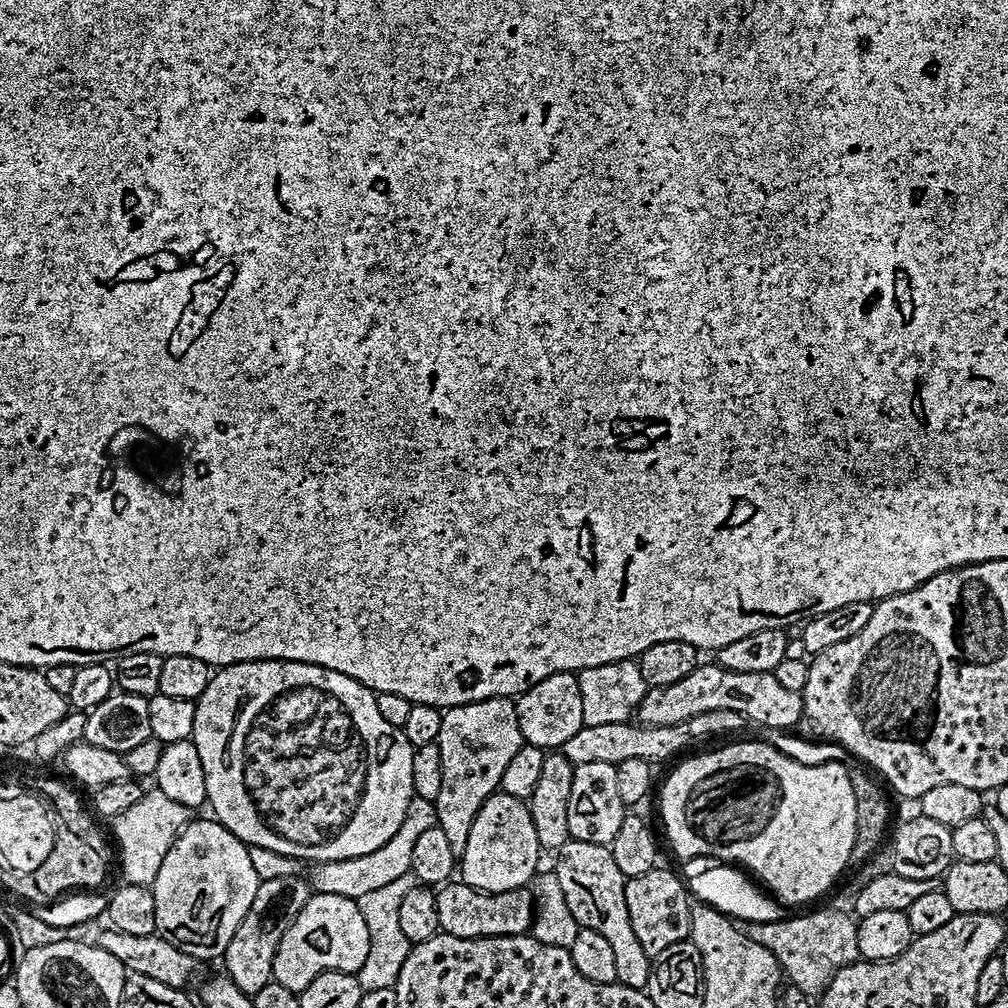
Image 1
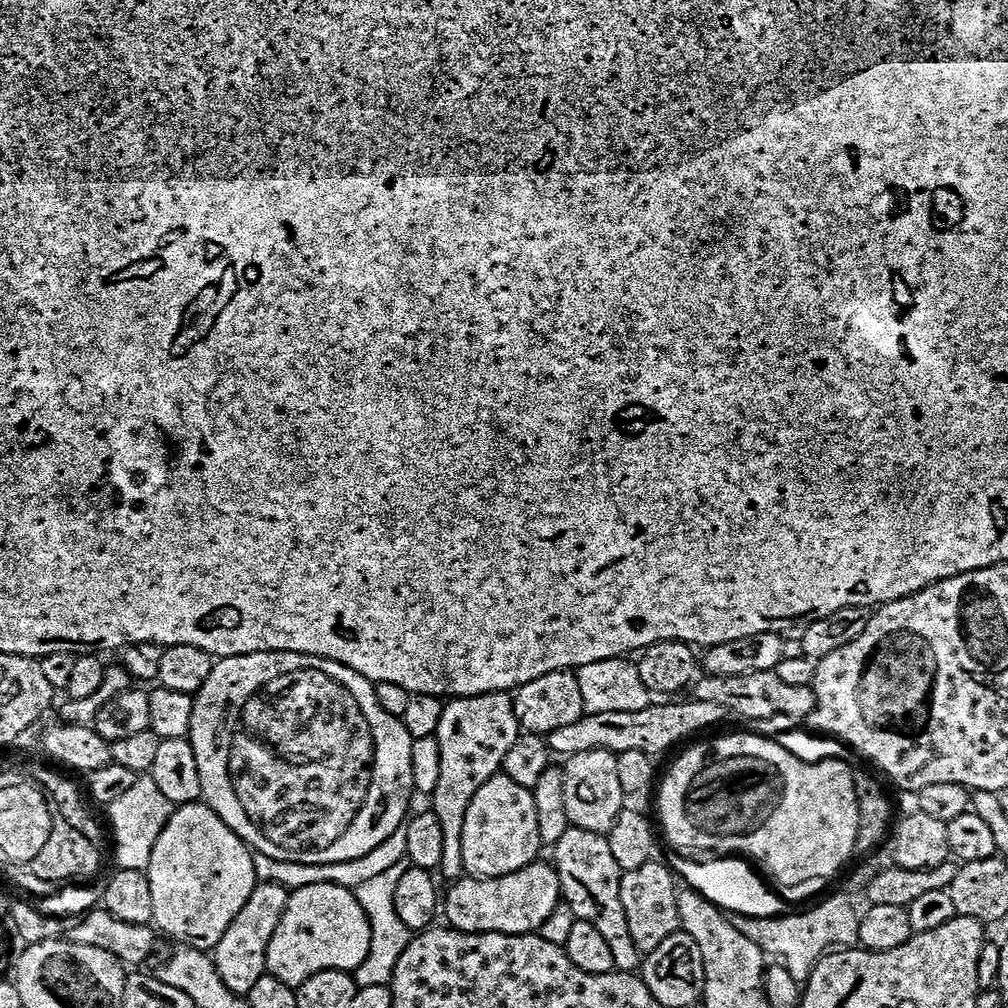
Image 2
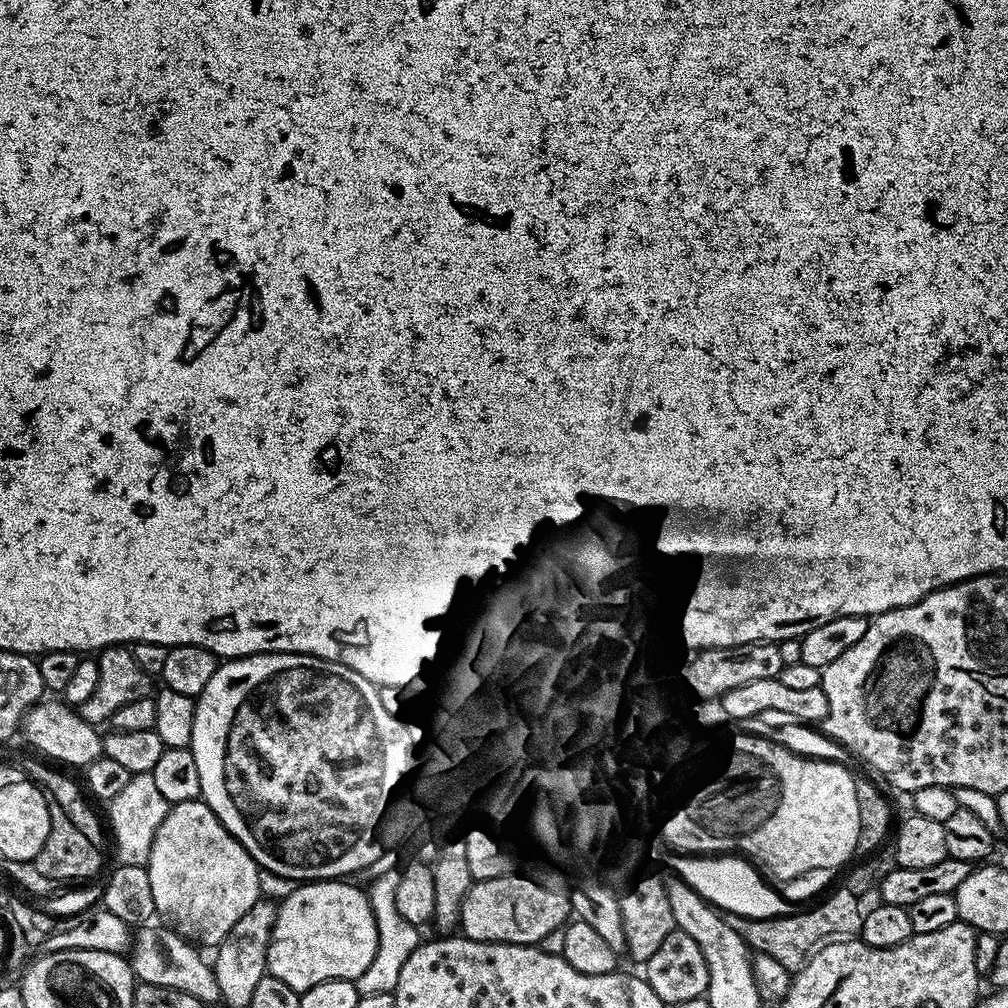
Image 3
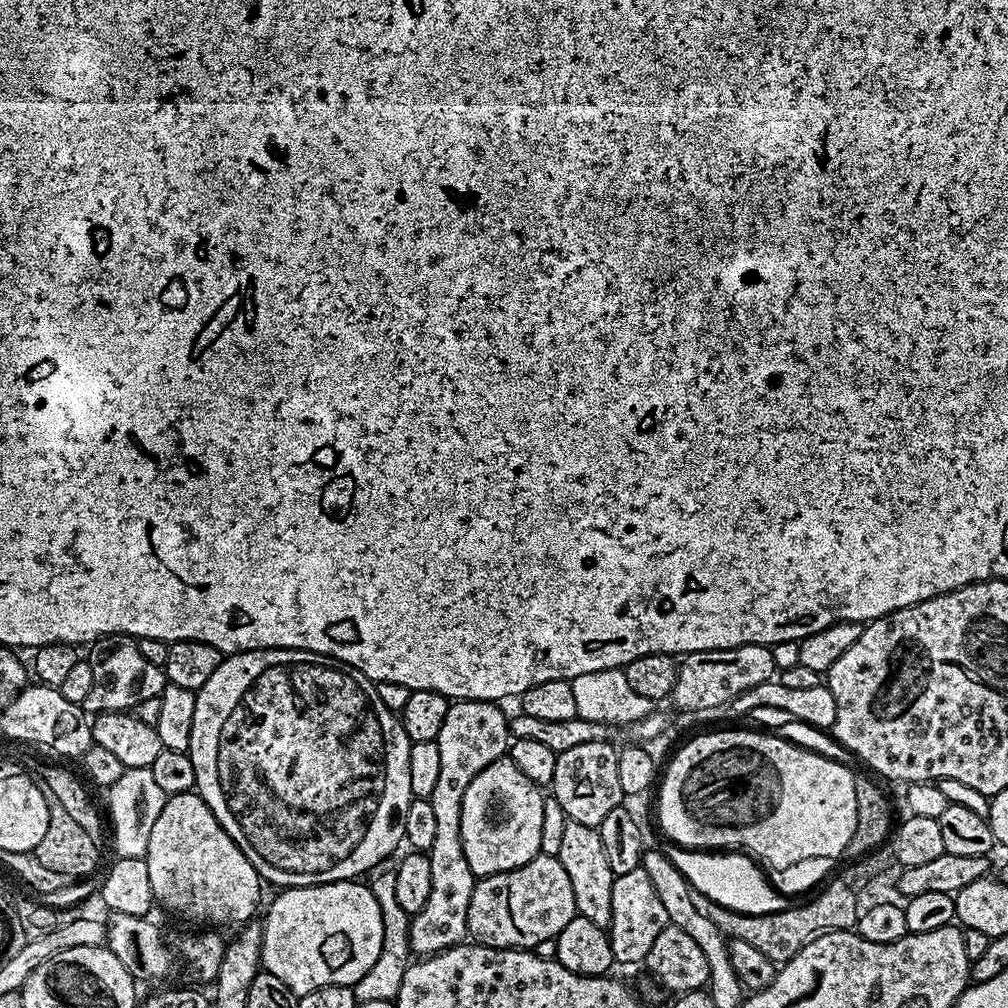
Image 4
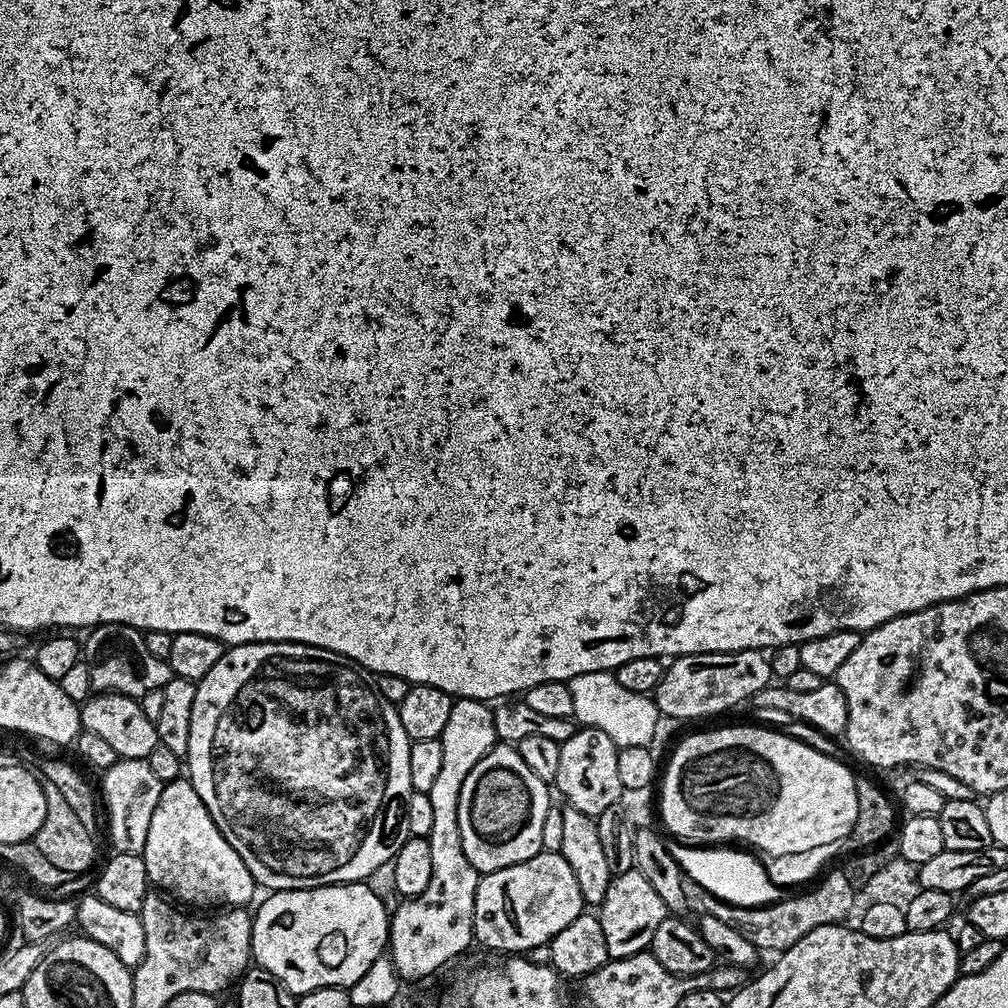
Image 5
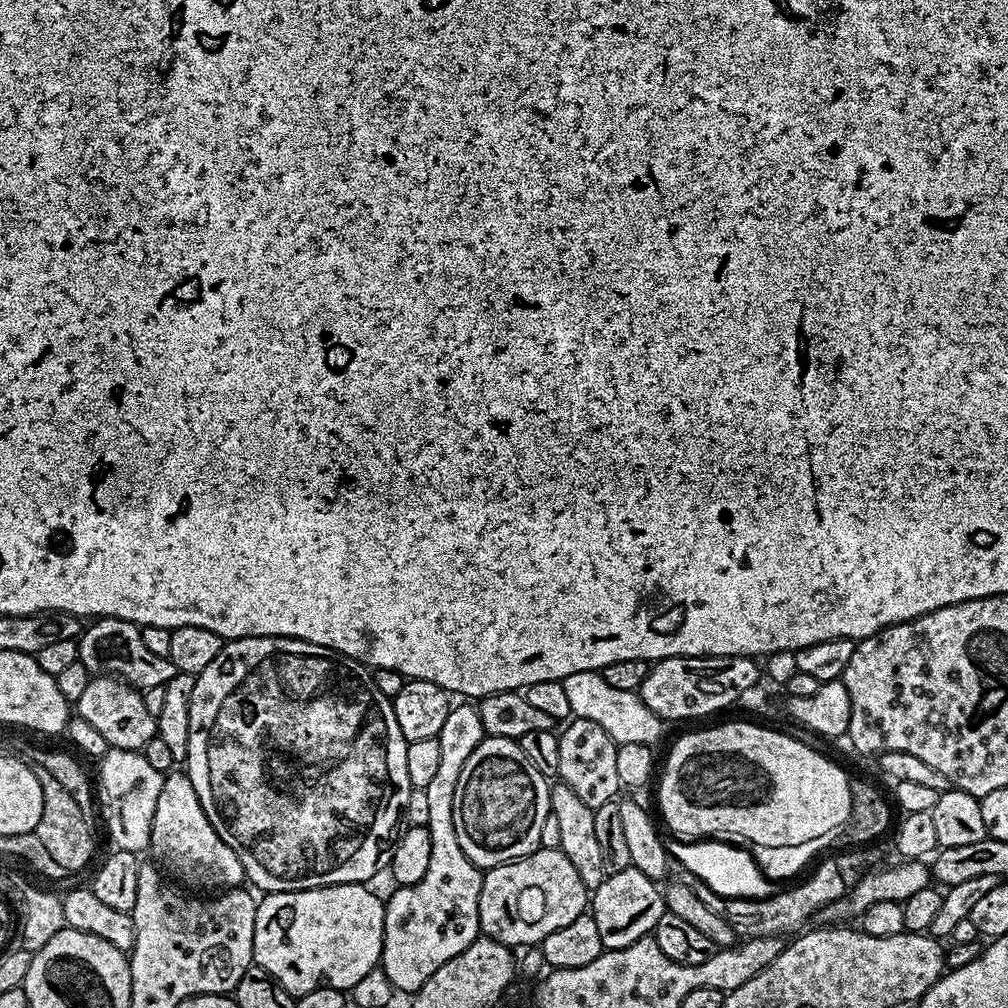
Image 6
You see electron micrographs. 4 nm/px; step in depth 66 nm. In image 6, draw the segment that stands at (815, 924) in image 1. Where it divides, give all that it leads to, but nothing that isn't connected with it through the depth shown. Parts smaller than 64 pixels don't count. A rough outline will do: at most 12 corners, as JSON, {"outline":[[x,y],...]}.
{"outline":[[821,859],[799,882],[763,898],[698,898],[757,936],[803,929],[815,912],[845,899],[835,859]]}

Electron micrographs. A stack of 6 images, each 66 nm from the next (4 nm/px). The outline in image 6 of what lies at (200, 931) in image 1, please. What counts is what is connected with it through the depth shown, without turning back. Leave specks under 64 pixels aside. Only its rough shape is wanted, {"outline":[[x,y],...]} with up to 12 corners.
{"outline":[[184,770],[164,777],[150,852],[200,888],[246,880]]}

